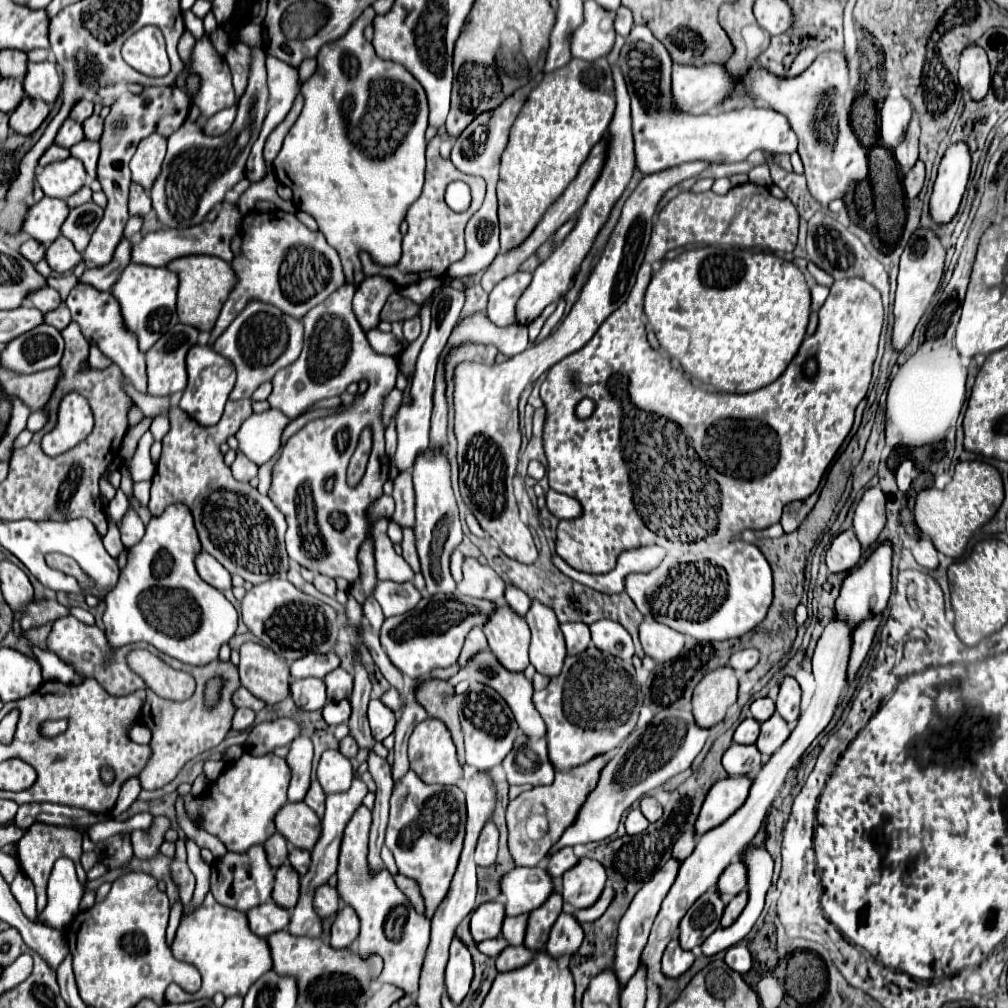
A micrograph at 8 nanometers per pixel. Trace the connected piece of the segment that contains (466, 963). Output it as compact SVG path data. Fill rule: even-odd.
M454 936L450 946L450 960L446 966L446 988L454 1004L460 1004L470 990L474 978L474 962L466 944Z

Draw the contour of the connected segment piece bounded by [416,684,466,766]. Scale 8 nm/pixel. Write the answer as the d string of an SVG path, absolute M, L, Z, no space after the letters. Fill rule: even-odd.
M430 684L430 686L422 686L416 696L430 716L440 718L448 726L458 750L458 762L462 762L464 766L466 762L464 762L464 746L462 746L464 740L462 740L462 726L460 726L460 706L454 708L450 700L452 690L454 688L450 684ZM426 690L430 690L430 696L426 696Z

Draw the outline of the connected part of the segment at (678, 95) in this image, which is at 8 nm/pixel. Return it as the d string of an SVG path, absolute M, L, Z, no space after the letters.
M672 66L672 98L678 114L704 114L714 110L736 84L722 66Z

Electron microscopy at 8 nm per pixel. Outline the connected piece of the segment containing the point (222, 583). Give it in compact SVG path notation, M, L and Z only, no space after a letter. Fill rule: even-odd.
M202 552L196 558L196 568L198 568L198 574L210 586L214 586L218 590L232 590L232 576L230 576L230 572L214 556Z

